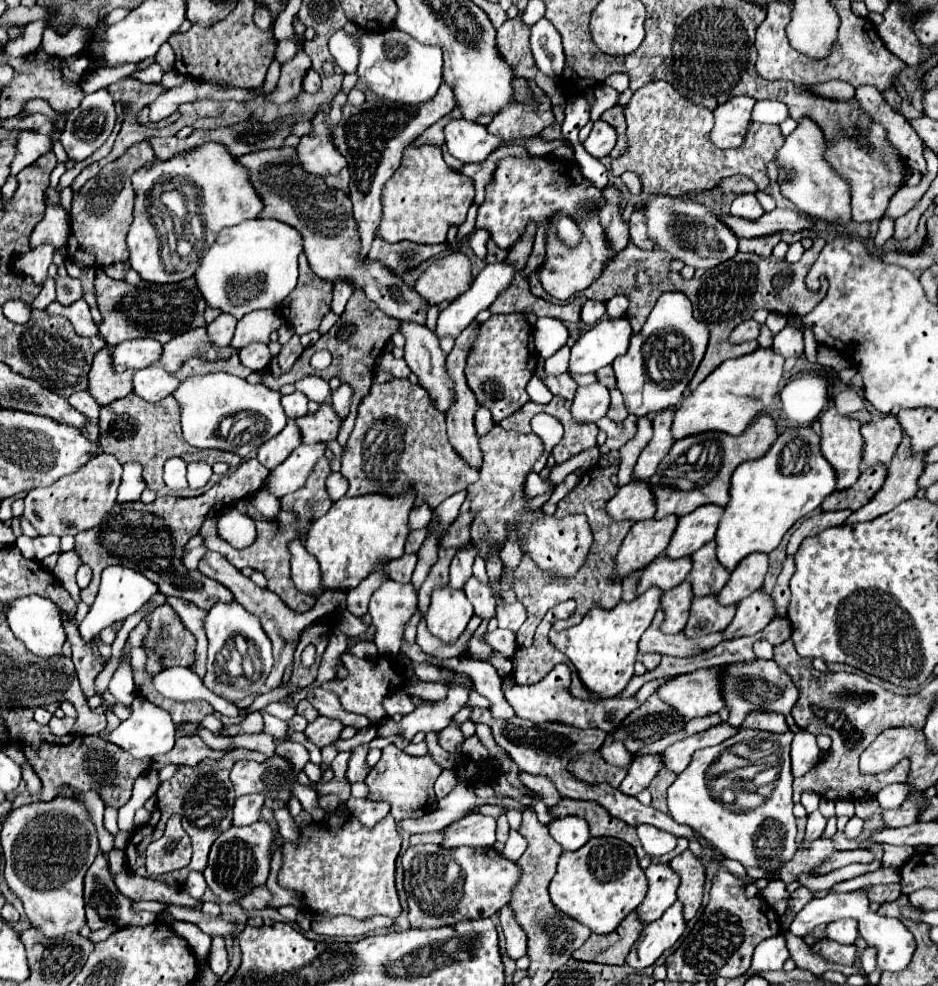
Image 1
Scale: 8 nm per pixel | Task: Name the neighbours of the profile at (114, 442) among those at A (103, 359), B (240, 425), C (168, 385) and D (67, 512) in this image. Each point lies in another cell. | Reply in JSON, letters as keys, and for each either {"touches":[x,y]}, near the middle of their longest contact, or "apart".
{"A":{"touches":[116,399]},"B":{"touches":[195,446]},"C":{"touches":[149,400]},"D":{"touches":[111,454]}}

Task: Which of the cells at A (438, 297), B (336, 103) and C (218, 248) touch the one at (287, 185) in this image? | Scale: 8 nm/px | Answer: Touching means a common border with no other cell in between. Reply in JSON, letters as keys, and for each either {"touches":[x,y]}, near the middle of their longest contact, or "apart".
{"A":{"touches":[422,296]},"B":{"touches":[301,166]},"C":{"touches":[287,225]}}

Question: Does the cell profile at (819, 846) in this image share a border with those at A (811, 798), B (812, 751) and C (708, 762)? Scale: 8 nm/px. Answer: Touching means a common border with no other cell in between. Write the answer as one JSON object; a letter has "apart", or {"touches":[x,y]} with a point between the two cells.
{"A":"apart","B":"apart","C":{"touches":[789,860]}}

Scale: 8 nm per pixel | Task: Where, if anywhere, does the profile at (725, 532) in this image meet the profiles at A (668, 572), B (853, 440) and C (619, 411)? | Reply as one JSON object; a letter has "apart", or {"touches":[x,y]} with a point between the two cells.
{"A":"apart","B":{"touches":[828,461]},"C":"apart"}

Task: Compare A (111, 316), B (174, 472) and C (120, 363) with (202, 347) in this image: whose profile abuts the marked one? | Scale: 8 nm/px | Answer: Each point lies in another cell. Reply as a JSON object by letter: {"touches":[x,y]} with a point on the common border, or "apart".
{"A":{"touches":[184,331]},"B":"apart","C":{"touches":[162,352]}}

